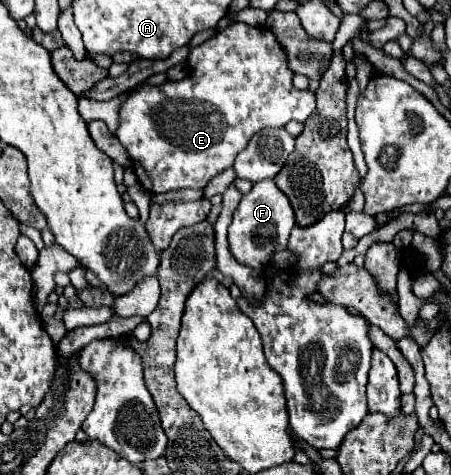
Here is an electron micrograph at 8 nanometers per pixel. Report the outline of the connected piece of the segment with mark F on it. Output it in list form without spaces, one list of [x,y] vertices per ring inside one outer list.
[[[262,179],[250,189],[250,193],[242,197],[242,201],[234,211],[232,223],[228,227],[230,253],[240,265],[246,265],[252,269],[266,269],[274,253],[284,251],[288,247],[288,237],[294,225],[296,225],[294,211],[286,195],[278,191],[274,179]]]

